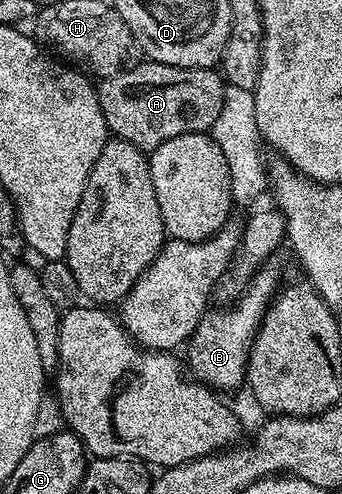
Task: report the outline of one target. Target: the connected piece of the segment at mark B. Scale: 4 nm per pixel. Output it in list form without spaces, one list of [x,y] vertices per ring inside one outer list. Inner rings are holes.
[[[258,268],[249,290],[237,301],[237,309],[225,309],[222,313],[210,312],[202,317],[197,324],[197,330],[187,342],[189,349],[189,365],[193,368],[192,376],[196,380],[212,387],[214,390],[233,389],[245,381],[245,370],[249,363],[249,349],[253,338],[265,318],[271,298],[278,292],[277,273],[273,269]],[[213,313],[213,314],[212,314]]]

